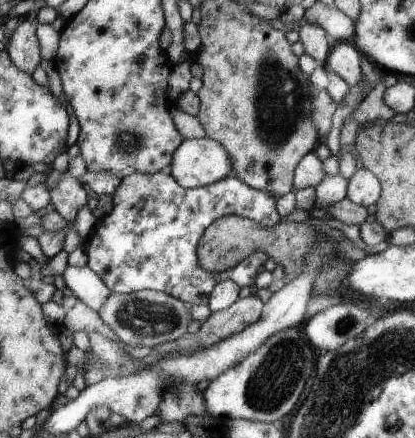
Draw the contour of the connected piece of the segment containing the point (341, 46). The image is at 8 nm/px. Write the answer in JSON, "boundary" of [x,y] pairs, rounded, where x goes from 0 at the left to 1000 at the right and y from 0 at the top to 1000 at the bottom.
{"boundary":[[[812,96],[798,107],[783,155],[810,167],[843,196],[860,194],[877,176],[870,164],[872,121],[841,96]]]}

